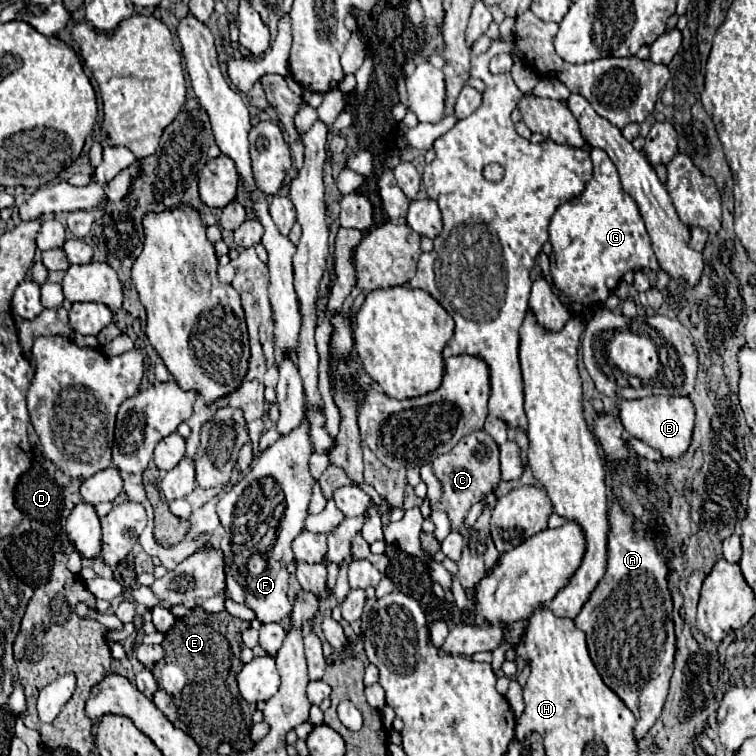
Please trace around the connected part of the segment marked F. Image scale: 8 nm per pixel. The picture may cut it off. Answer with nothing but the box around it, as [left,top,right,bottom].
[218,419,314,623]

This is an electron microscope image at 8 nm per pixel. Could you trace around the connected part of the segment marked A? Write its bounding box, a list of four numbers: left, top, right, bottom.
[574,503,676,737]

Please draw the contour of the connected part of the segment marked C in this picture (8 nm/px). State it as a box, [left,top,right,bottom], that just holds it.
[432,431,500,531]

